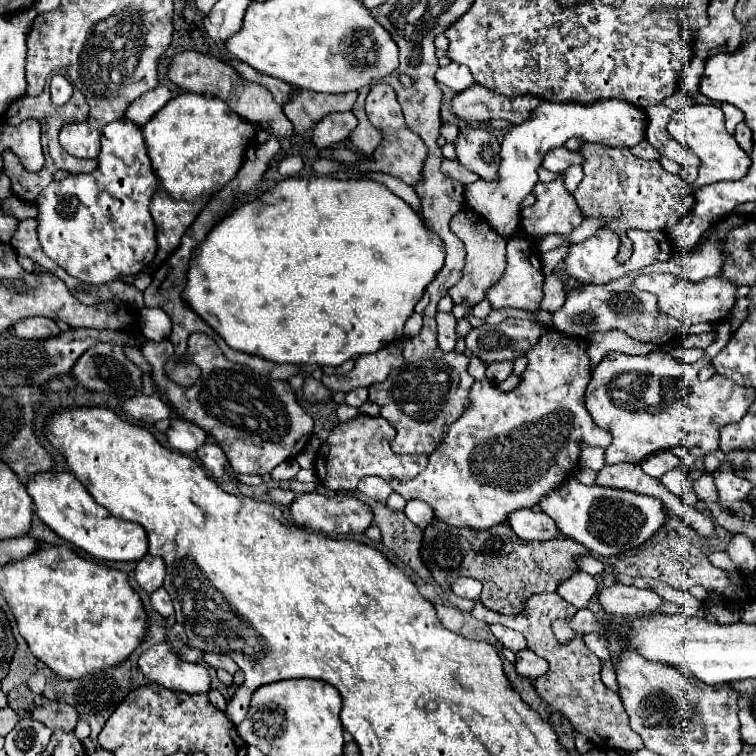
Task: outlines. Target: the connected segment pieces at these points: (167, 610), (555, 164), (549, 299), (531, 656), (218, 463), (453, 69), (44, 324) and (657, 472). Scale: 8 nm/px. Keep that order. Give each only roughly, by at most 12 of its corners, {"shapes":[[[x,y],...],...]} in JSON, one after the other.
{"shapes":[[[164,587],[150,595],[152,609],[162,617],[174,613],[170,595]],[[564,147],[546,153],[542,167],[562,173],[584,163],[582,153]],[[558,273],[544,281],[542,309],[554,313],[564,305],[566,293]],[[530,649],[516,653],[516,671],[530,681],[550,667]],[[216,443],[196,449],[204,469],[218,483],[232,481],[224,471],[226,455]],[[448,63],[436,81],[460,93],[476,83],[466,65]],[[28,317],[14,325],[22,339],[48,339],[60,335],[56,321]],[[670,449],[652,453],[640,463],[642,471],[650,477],[680,465],[678,457]]]}

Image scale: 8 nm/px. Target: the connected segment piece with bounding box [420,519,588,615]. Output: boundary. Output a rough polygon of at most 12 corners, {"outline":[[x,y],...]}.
{"outline":[[436,519],[420,557],[440,587],[462,575],[482,605],[520,613],[578,571],[568,537],[522,541]]}

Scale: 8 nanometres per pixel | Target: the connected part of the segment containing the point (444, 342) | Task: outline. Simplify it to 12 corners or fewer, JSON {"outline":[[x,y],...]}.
{"outline":[[438,311],[438,345],[452,351],[456,345],[456,317]]}

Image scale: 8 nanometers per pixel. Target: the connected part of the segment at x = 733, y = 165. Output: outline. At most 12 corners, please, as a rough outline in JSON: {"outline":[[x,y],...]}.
{"outline":[[716,105],[678,109],[668,133],[702,165],[698,187],[738,181],[750,157]]}

